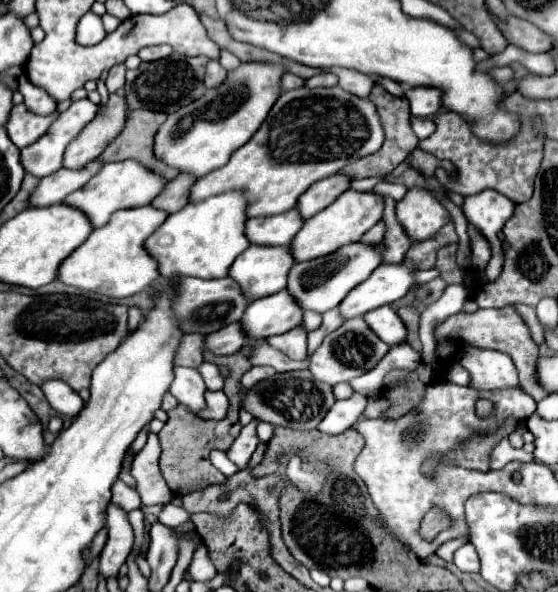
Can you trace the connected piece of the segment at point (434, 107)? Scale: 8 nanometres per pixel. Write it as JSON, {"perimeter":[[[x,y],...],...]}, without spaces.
{"perimeter":[[[408,88],[406,98],[418,118],[434,118],[442,110],[442,92],[436,88]]]}

